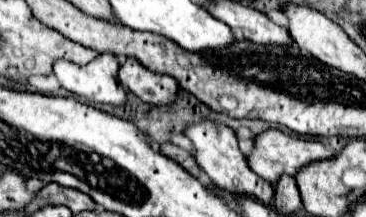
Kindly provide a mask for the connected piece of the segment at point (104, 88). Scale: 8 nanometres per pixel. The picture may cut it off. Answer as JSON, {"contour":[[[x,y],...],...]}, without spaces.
{"contour":[[[103,53],[93,59],[87,67],[79,67],[69,61],[57,61],[55,75],[63,89],[71,91],[89,103],[111,103],[125,105],[127,91],[117,79],[119,63],[115,55]]]}

